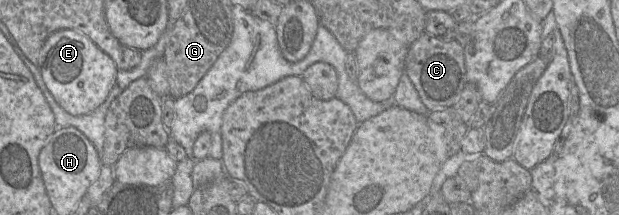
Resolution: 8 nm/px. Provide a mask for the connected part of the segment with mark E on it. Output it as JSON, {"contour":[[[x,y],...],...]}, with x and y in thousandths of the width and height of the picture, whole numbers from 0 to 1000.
{"contour":[[[121,140],[82,158],[66,228],[60,312],[90,474],[118,540],[139,535],[158,502],[187,391],[191,340],[183,274]]]}

